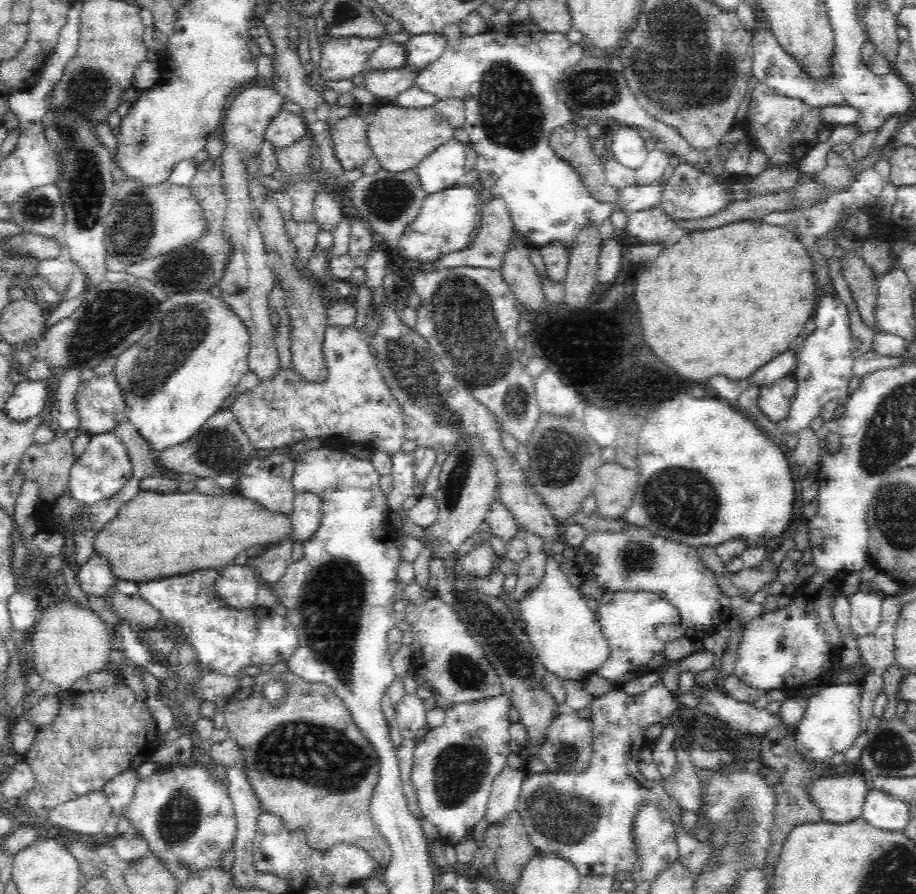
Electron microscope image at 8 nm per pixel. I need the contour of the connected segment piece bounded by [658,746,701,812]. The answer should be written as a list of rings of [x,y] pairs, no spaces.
[[[680,746],[675,751],[678,762],[674,774],[662,777],[658,783],[671,803],[677,804],[684,811],[697,812],[701,802],[701,786],[696,777],[696,766],[689,761],[687,752]]]

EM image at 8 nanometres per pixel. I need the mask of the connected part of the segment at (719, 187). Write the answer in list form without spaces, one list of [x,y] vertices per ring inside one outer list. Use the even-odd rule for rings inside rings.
[[[675,162],[672,176],[662,190],[659,205],[675,221],[694,221],[715,216],[732,201],[731,191],[718,177],[686,162]]]

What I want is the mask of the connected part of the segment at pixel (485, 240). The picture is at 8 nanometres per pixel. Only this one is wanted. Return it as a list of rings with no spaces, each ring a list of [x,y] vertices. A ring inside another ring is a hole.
[[[492,195],[488,202],[480,201],[479,205],[481,222],[478,225],[478,230],[472,238],[472,244],[469,248],[461,251],[454,252],[450,255],[444,256],[439,260],[431,262],[429,265],[424,265],[426,270],[446,270],[446,268],[456,268],[460,266],[470,267],[486,267],[494,270],[501,270],[501,264],[504,261],[504,252],[510,246],[510,238],[515,233],[513,223],[511,222],[511,215],[508,211],[504,199]]]

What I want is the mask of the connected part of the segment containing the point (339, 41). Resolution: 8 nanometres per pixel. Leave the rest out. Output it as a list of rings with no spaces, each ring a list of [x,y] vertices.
[[[342,37],[325,41],[316,74],[323,80],[351,79],[362,73],[364,63],[382,43],[380,37]]]

